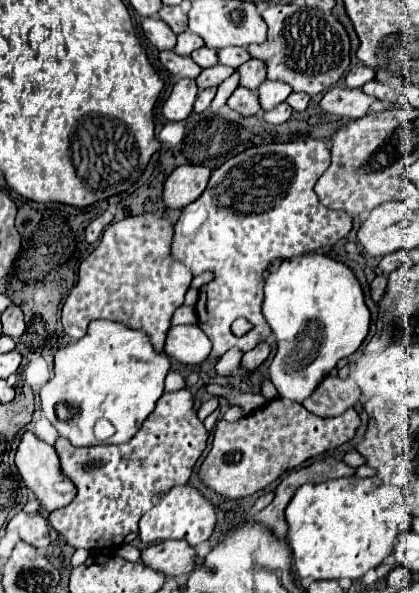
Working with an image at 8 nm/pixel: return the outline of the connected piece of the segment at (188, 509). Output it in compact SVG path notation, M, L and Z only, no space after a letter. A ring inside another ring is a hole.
M177 485L169 493L165 493L159 499L159 503L141 517L139 537L147 545L165 541L165 539L185 539L187 543L191 543L191 547L197 547L199 543L209 539L209 535L213 533L213 527L215 527L213 505L205 501L205 497L197 489L189 485Z

